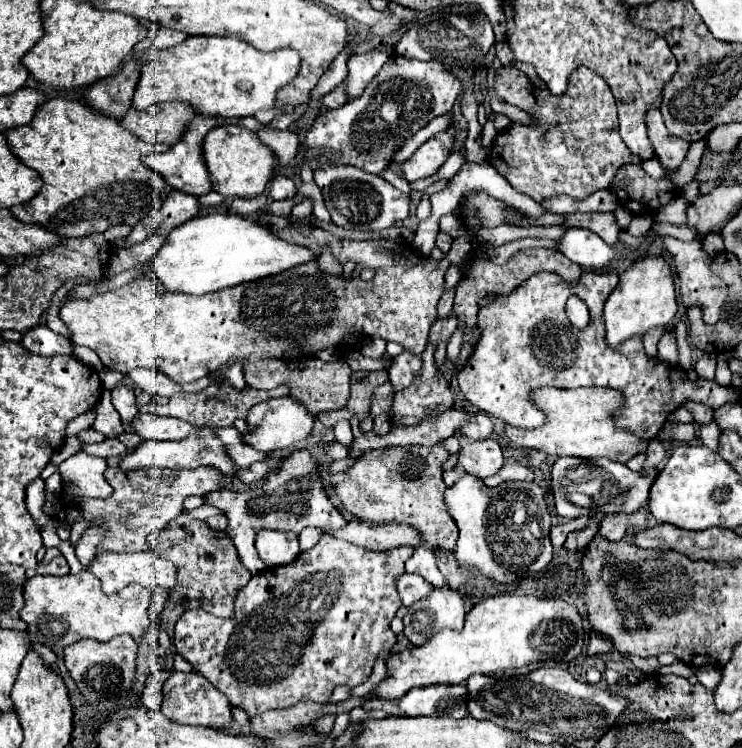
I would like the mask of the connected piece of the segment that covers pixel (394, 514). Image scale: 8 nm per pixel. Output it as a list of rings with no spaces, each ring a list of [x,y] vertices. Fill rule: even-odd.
[[[441,442],[435,446],[389,446],[381,450],[369,450],[357,458],[349,468],[349,478],[335,484],[335,494],[343,500],[343,508],[361,522],[369,524],[413,524],[423,530],[429,546],[441,546],[445,550],[455,548],[457,526],[447,514],[443,502],[445,482],[441,478],[441,464],[449,458],[449,452]]]

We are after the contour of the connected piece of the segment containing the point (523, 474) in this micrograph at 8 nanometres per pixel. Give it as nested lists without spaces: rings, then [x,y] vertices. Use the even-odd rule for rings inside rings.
[[[505,464],[497,474],[485,478],[483,482],[485,482],[485,486],[493,488],[493,486],[499,486],[499,484],[503,484],[507,480],[527,480],[527,482],[531,482],[533,472],[529,468],[525,468],[525,466],[521,466],[521,464]]]

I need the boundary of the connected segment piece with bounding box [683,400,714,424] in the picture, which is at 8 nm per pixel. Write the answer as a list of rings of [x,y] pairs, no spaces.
[[[683,402],[683,406],[693,414],[695,422],[697,424],[709,424],[713,420],[714,411],[703,404],[697,404],[697,402]]]

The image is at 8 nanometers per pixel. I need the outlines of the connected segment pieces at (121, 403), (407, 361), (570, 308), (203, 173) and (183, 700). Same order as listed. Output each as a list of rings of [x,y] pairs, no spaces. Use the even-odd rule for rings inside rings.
[[[119,384],[111,390],[111,398],[113,398],[113,406],[117,408],[117,412],[121,414],[121,422],[125,426],[125,432],[133,432],[131,422],[137,418],[139,410],[135,406],[135,394],[133,394],[133,386],[131,384]]]
[[[403,352],[401,356],[393,358],[391,368],[387,370],[389,372],[389,382],[393,386],[393,392],[411,386],[415,376],[419,374],[419,370],[421,370],[421,358],[413,356],[411,352]]]
[[[576,295],[568,298],[565,306],[566,314],[571,324],[578,329],[584,329],[590,320],[586,304]]]
[[[199,116],[197,120],[193,120],[193,124],[189,124],[189,132],[185,132],[185,136],[175,146],[171,146],[169,152],[149,154],[149,156],[143,156],[141,160],[149,168],[153,168],[159,176],[163,176],[167,180],[167,184],[171,184],[175,190],[185,192],[185,194],[193,194],[193,196],[205,196],[213,190],[213,180],[211,180],[211,174],[209,174],[205,160],[203,160],[203,138],[213,126],[217,126],[215,118],[201,118]]]
[[[173,670],[163,688],[163,706],[161,712],[175,724],[193,724],[213,730],[231,730],[233,728],[233,708],[223,692],[219,692],[205,676],[197,672],[177,672]]]

